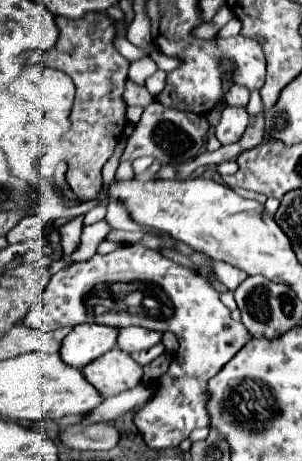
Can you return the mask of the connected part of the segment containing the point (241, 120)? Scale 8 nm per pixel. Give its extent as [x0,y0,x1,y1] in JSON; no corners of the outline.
[215,107,249,145]

